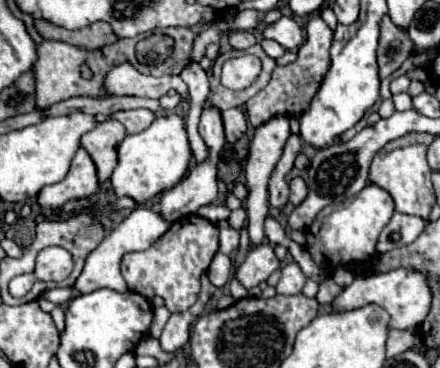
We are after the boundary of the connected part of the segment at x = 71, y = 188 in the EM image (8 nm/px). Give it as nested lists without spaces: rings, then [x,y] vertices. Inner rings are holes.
[[[79,149],[71,161],[67,177],[55,185],[43,187],[41,193],[37,195],[37,205],[41,211],[53,211],[71,199],[91,197],[97,191],[99,191],[99,181],[95,165],[89,153],[85,153],[85,149]]]

